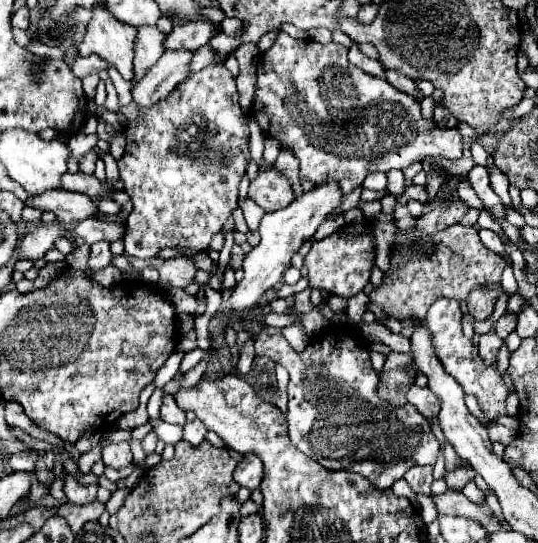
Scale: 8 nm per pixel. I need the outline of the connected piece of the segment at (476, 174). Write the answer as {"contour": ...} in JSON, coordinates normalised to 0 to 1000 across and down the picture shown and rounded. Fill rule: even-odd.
{"contour":[[[885,304],[885,308],[874,315],[874,341],[881,344],[885,359],[900,370],[900,378],[903,378],[907,385],[914,385],[914,392],[918,392],[929,407],[937,407],[937,374],[933,374],[933,370],[926,366],[926,359],[914,352],[903,308]]]}

